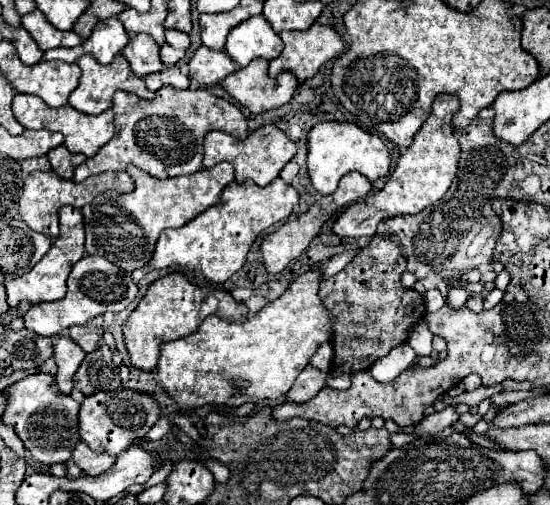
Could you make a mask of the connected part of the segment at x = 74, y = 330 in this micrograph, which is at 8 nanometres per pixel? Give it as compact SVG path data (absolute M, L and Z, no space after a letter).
M95 317L87 321L85 325L75 325L69 329L69 337L85 351L91 353L95 351L99 339L103 337L103 317Z

